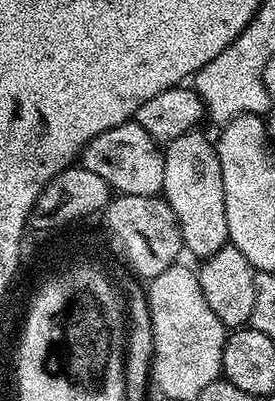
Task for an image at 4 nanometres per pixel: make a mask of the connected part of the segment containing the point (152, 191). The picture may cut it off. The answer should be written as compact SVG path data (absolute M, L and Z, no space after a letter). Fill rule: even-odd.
M136 120L123 123L119 127L111 127L111 131L103 131L103 135L95 135L95 139L91 139L91 143L87 143L81 150L79 158L80 168L95 171L95 175L99 175L109 184L110 190L118 194L147 195L148 197L156 197L161 193L164 162L162 146L154 137L147 135L147 131L143 131L143 127L139 127Z

